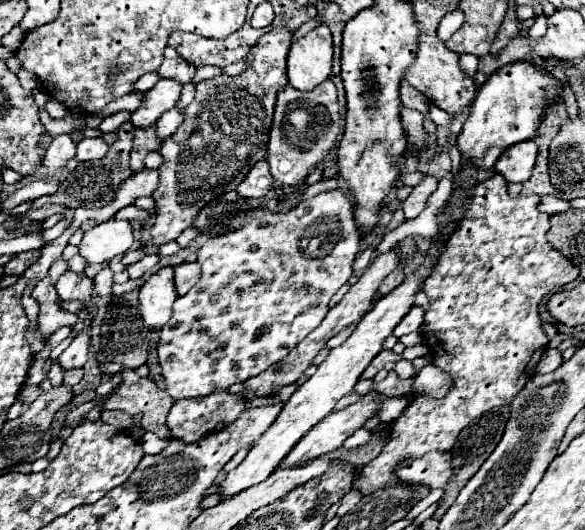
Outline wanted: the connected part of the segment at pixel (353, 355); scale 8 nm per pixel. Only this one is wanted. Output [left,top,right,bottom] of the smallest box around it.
[220,232,444,500]

